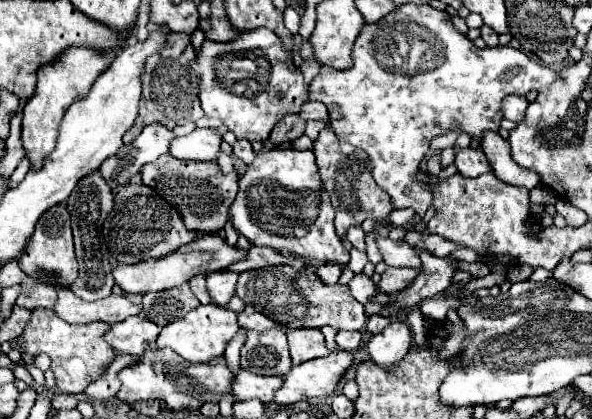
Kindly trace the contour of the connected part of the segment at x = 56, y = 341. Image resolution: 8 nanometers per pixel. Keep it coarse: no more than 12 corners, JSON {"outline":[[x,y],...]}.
{"outline":[[31,311],[27,353],[47,353],[63,393],[83,393],[115,359],[107,323]]}

